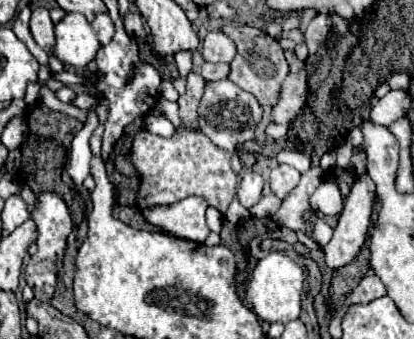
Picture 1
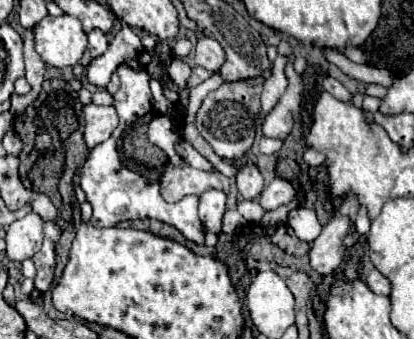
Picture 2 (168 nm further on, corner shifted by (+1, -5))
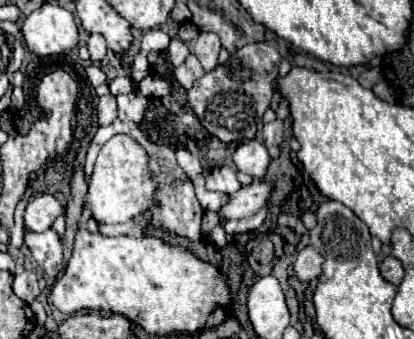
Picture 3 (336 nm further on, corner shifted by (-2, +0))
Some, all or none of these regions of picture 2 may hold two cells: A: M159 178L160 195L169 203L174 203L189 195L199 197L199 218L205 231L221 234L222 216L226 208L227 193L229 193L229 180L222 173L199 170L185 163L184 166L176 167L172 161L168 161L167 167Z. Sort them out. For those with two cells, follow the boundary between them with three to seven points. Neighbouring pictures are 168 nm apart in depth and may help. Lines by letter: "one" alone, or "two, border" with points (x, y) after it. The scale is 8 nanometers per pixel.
A: two, border (227, 192), (212, 187), (206, 189), (199, 197)

